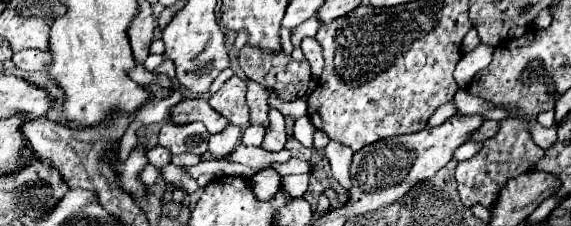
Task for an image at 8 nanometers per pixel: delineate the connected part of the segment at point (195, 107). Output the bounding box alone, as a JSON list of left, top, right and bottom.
[170,98,230,134]

